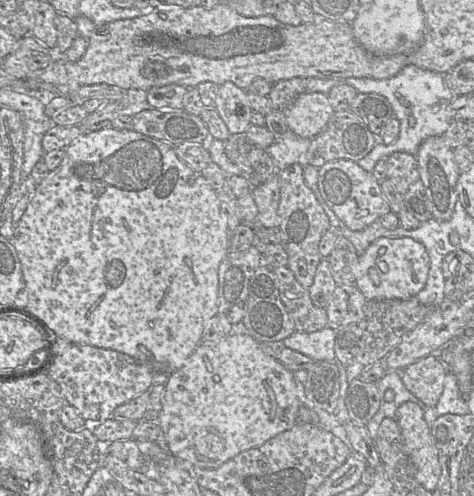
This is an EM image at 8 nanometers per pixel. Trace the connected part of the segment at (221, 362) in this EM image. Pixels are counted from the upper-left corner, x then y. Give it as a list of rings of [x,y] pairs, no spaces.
[[[249,335],[200,343],[185,364],[170,374],[158,417],[168,451],[184,463],[217,468],[239,453],[264,444],[299,421],[300,390],[292,372],[271,358]]]

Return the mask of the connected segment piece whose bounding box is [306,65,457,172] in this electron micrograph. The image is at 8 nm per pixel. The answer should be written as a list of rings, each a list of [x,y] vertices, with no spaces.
[[[415,65],[403,67],[395,76],[387,79],[362,78],[307,78],[306,92],[327,94],[335,85],[345,83],[359,93],[376,93],[387,98],[391,104],[394,117],[400,122],[397,140],[389,145],[377,142],[373,149],[357,164],[372,172],[376,163],[387,159],[395,152],[405,152],[415,157],[421,143],[431,136],[442,136],[451,124],[450,104],[457,97],[446,85],[443,74],[419,68]]]

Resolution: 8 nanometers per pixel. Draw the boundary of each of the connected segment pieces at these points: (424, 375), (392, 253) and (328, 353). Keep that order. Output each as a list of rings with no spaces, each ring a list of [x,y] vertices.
[[[432,353],[400,371],[406,389],[427,406],[435,406],[443,392],[448,368]]]
[[[410,237],[379,238],[359,255],[355,285],[367,300],[406,300],[426,285],[430,258],[425,246]]]
[[[330,327],[315,332],[295,331],[285,338],[282,344],[314,361],[333,361],[336,359],[335,329]]]

